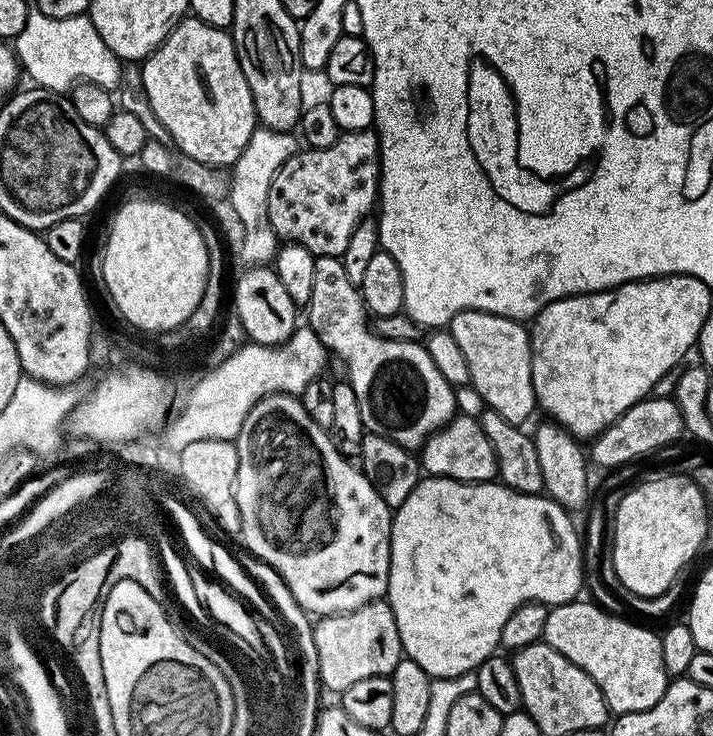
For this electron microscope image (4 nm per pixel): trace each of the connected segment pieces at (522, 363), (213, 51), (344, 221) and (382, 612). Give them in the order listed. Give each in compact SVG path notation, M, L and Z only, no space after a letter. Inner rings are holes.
M471 308L454 314L450 331L462 349L466 366L470 366L470 388L485 400L483 403L487 407L502 414L506 422L527 425L532 411L535 413L538 408L532 381L532 337L529 329L521 321Z
M181 20L171 34L146 57L142 64L142 86L146 90L150 110L154 110L158 122L162 122L167 130L169 141L177 149L180 147L187 159L196 160L200 164L235 164L250 142L250 134L254 134L258 126L254 98L250 94L246 74L242 74L242 66L238 62L236 43L225 29L215 28L201 20Z
M365 130L363 132L344 132L334 142L334 146L326 146L325 148L308 148L307 150L297 151L296 155L288 159L284 165L278 170L278 174L274 174L274 182L270 182L270 198L266 198L266 202L270 205L270 226L274 226L277 237L281 241L290 244L301 244L306 246L306 250L310 250L313 256L339 256L343 257L346 246L350 242L350 234L354 234L354 230L360 225L361 220L369 219L368 212L377 207L378 193L380 190L380 140L376 137L375 131Z
M381 598L353 612L335 612L315 621L312 644L316 647L315 667L320 670L320 683L336 694L342 694L362 678L391 676L394 666L402 659L398 638L398 622L394 622L392 607Z

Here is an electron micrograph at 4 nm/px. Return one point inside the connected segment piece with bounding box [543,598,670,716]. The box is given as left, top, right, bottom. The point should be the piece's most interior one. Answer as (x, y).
(625, 659)

